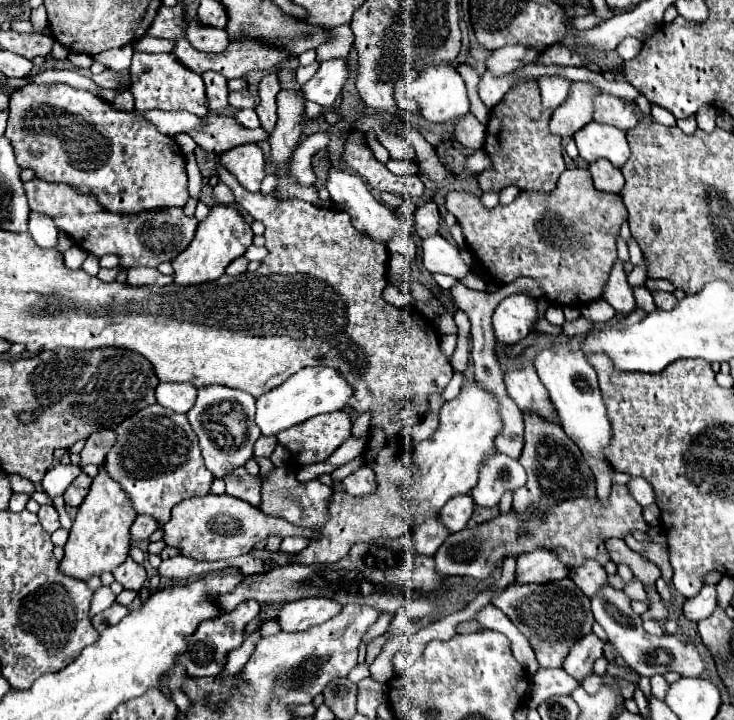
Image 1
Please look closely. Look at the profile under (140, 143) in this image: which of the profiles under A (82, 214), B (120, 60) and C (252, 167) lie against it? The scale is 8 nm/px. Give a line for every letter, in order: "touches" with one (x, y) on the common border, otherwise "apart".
A: touches (101, 203)
B: apart
C: apart

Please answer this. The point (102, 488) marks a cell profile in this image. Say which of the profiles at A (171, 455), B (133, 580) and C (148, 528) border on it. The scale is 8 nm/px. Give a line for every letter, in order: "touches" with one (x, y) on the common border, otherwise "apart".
A: touches (122, 489)
B: touches (119, 565)
C: touches (130, 526)

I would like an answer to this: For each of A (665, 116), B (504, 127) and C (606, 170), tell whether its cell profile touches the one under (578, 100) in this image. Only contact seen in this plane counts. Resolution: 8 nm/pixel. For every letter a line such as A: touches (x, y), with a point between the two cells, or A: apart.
A: apart
B: touches (549, 129)
C: apart

